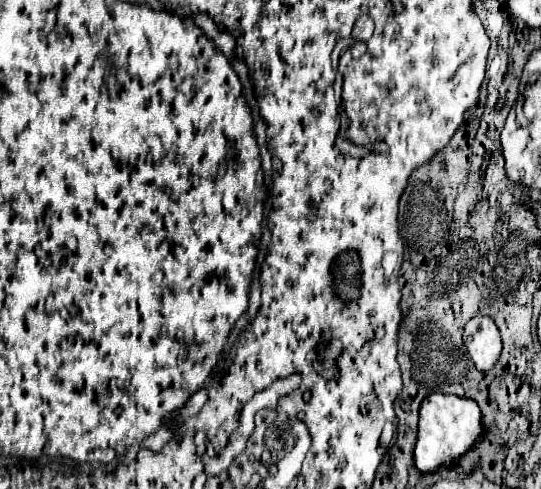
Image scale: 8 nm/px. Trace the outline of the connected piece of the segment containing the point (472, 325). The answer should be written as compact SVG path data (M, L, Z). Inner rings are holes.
M476 315L474 319L470 319L464 327L464 345L476 369L482 373L490 371L498 363L502 349L496 323L484 315Z

